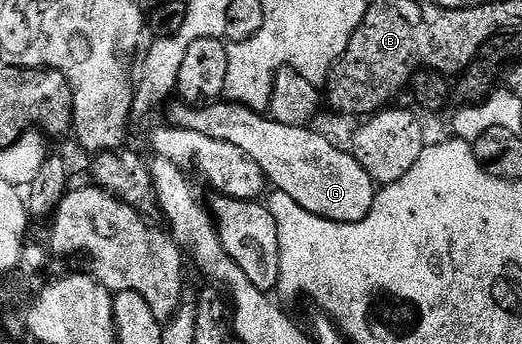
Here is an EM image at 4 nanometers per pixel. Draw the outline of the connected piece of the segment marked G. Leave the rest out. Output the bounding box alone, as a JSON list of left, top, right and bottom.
[166,101,377,224]

